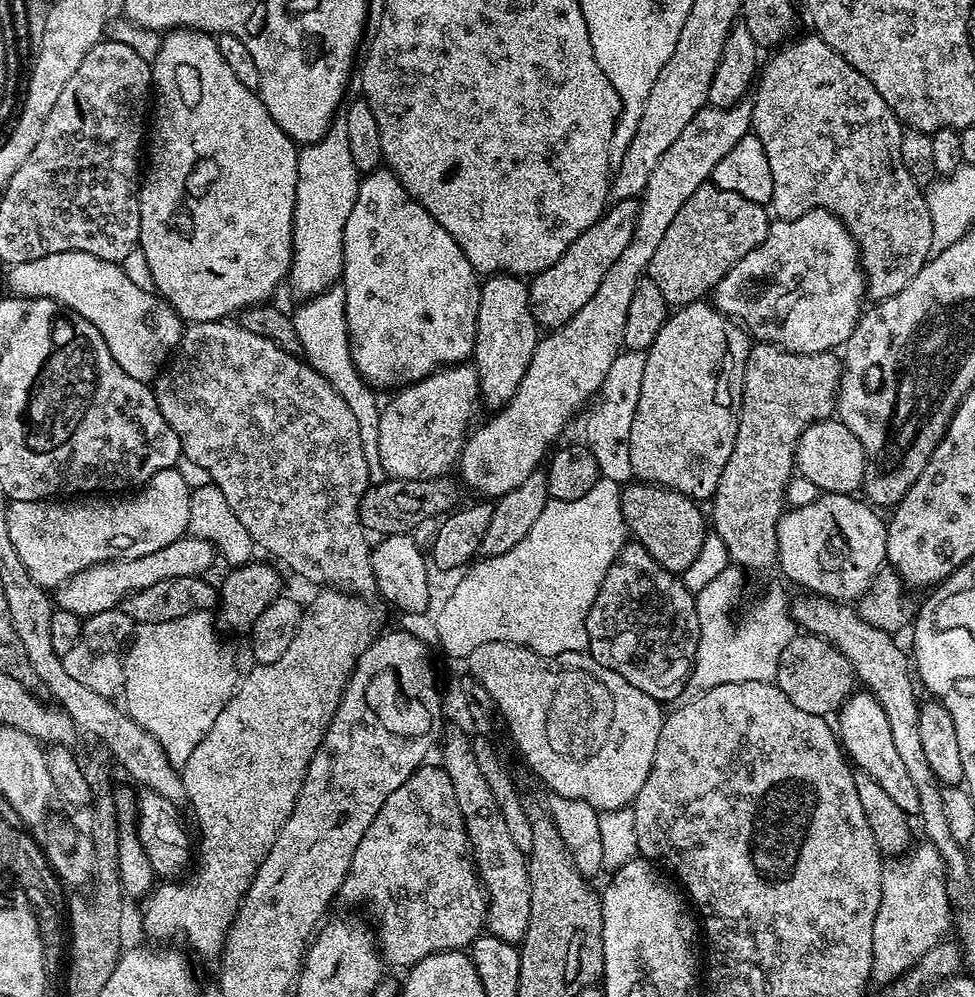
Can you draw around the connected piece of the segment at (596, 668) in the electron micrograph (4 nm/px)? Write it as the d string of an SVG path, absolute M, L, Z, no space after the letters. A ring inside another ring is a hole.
M486 642L485 645L478 646L466 658L469 675L475 677L479 684L490 694L493 705L502 715L508 719L508 728L516 735L516 748L524 755L526 763L532 767L532 772L545 784L549 793L561 796L562 798L574 798L594 806L597 812L612 812L615 808L626 808L635 800L638 790L642 790L642 782L650 774L650 766L654 762L654 750L658 746L658 734L664 725L665 713L660 712L661 701L650 698L650 694L642 694L638 686L630 686L622 674L610 670L606 666L598 663L593 656L589 656L587 651L567 652L557 656L543 656L538 654L533 648L522 647L520 644L504 642Z

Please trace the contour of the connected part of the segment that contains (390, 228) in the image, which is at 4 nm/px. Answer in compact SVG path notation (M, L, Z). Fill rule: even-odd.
M377 170L361 179L354 210L346 218L342 287L352 361L365 382L376 390L396 390L449 364L465 363L476 347L480 285L478 273L462 254L458 242L438 226L392 171Z

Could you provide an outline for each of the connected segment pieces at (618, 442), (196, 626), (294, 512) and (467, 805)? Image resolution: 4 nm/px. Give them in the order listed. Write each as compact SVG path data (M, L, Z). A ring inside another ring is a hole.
M622 350L616 356L607 372L603 386L598 394L597 406L591 412L584 430L584 442L594 454L599 466L600 475L618 481L629 483L633 479L630 466L630 431L641 398L642 379L645 373L645 351Z
M211 611L186 614L186 618L174 618L174 622L141 624L135 629L124 654L123 707L126 709L128 716L134 718L134 722L138 722L138 726L142 726L149 732L158 742L158 746L162 746L162 750L166 750L166 758L170 758L170 762L177 770L183 769L184 763L190 758L190 754L194 754L194 750L198 747L198 742L202 742L202 738L206 738L206 734L210 734L210 726L214 726L215 720L218 719L218 714L222 714L222 706L226 706L226 702L232 697L232 693L236 691L238 683L236 656L226 645L220 644L219 638L216 637L216 632L218 633L218 624Z
M227 319L222 320L198 320L189 323L185 327L184 334L180 338L180 347L174 353L174 359L161 371L154 381L154 391L158 410L162 410L162 418L178 434L178 442L183 456L190 458L193 469L208 472L211 483L226 497L226 503L230 510L246 530L250 530L250 538L256 544L257 549L269 552L285 569L289 568L296 576L309 580L316 586L327 586L332 590L343 590L365 598L371 597L376 592L376 579L372 569L372 548L369 537L366 535L364 523L360 520L360 503L368 493L370 481L368 478L368 463L366 454L362 450L362 434L358 430L358 418L350 411L350 406L330 386L330 382L318 370L314 370L307 360L300 356L290 354L282 350L279 344L270 338L262 338L262 334L254 334L243 323L228 324Z
M452 728L442 736L442 744L443 740L442 767L454 786L458 810L462 810L476 874L488 893L487 931L506 942L519 945L530 926L531 890L526 853L514 846L514 838L510 838L510 829L506 827L506 818L502 818L502 810L494 799L494 790L490 790L490 782L486 782L486 774L478 770L478 758L472 749L473 737L467 736L460 728Z

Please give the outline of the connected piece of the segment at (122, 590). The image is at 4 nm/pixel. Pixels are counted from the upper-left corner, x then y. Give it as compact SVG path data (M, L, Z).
M188 534L170 542L170 546L162 546L162 550L154 550L154 554L142 554L142 558L111 560L105 564L90 566L55 589L54 600L63 611L87 618L111 608L120 608L126 597L134 595L138 590L146 590L148 586L155 586L165 578L204 576L215 560L218 560L218 553L210 542L198 540Z

